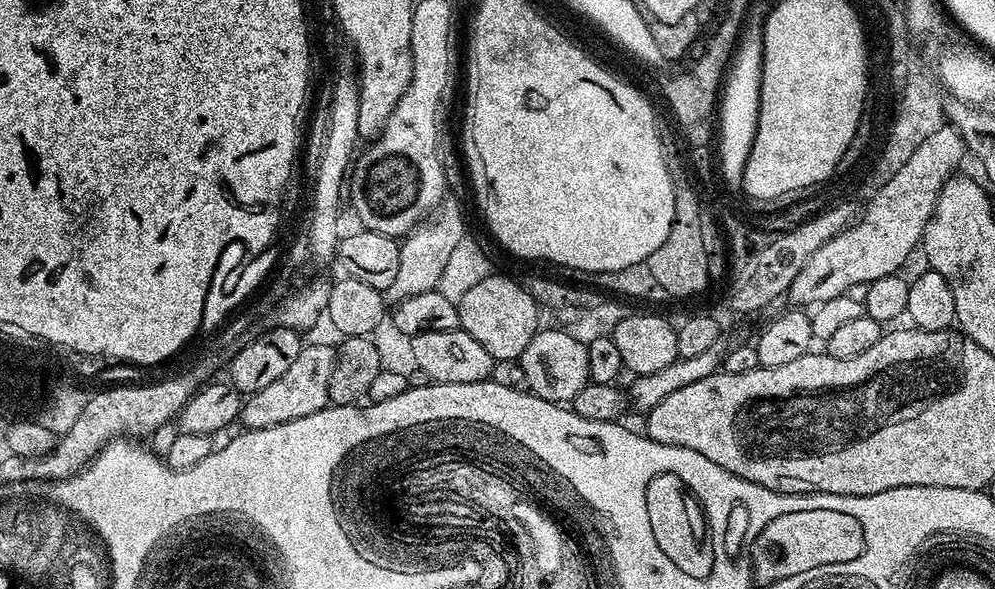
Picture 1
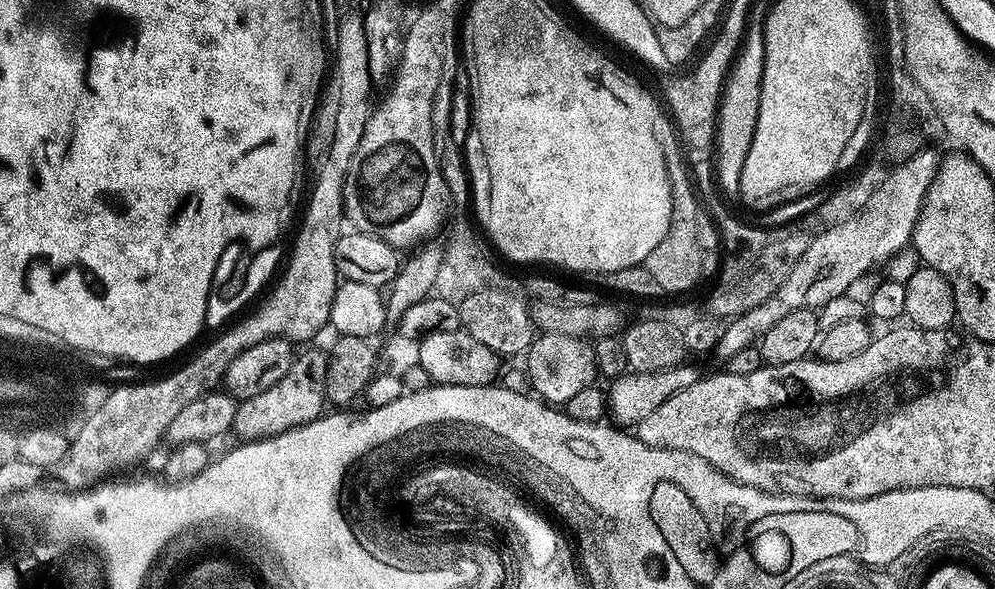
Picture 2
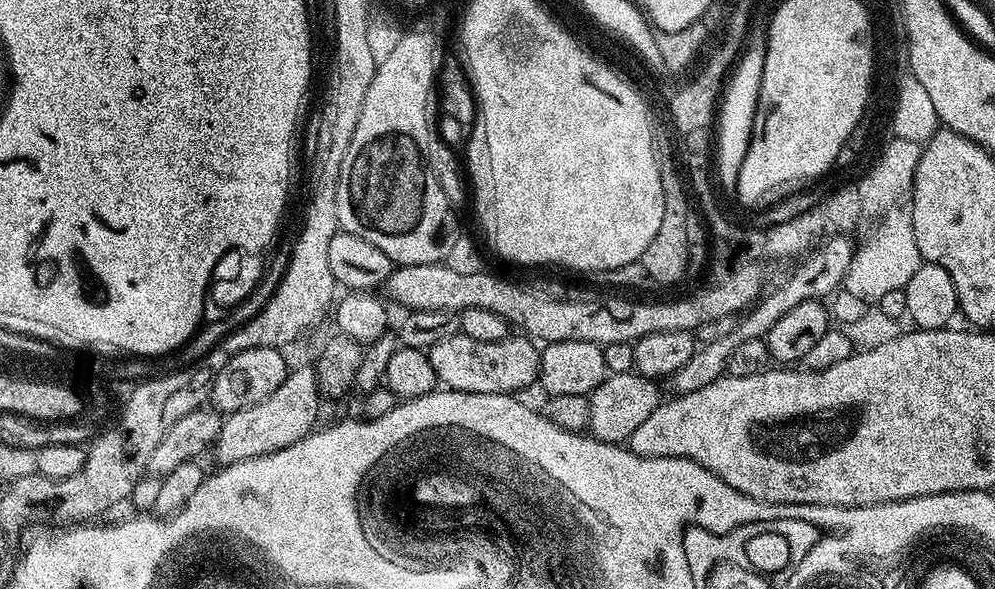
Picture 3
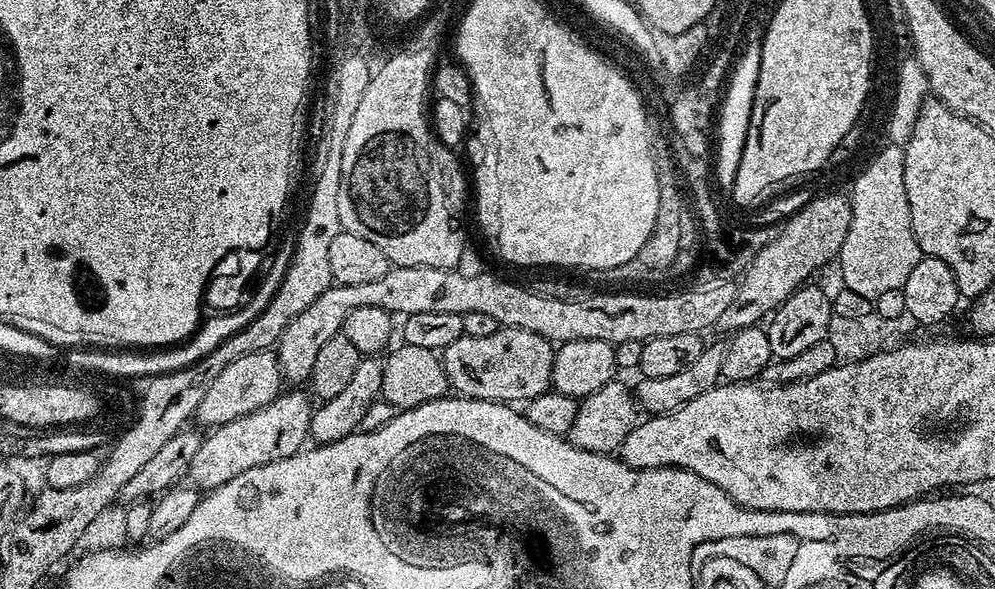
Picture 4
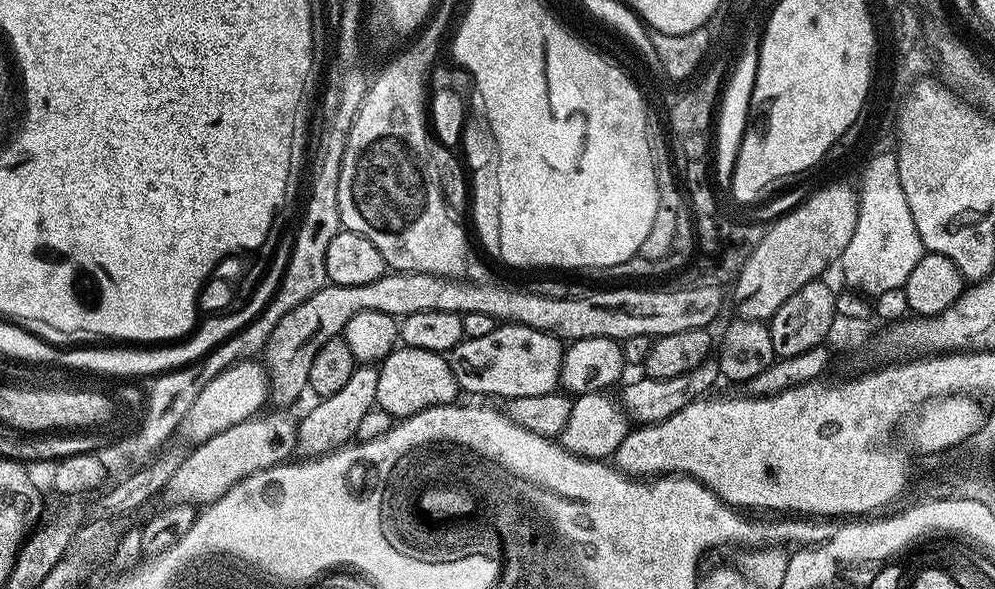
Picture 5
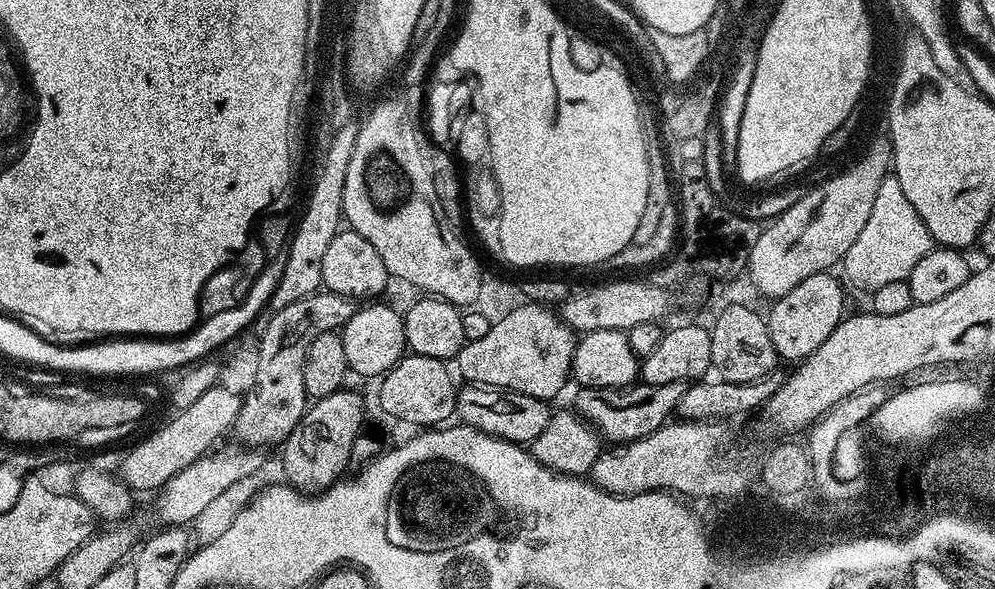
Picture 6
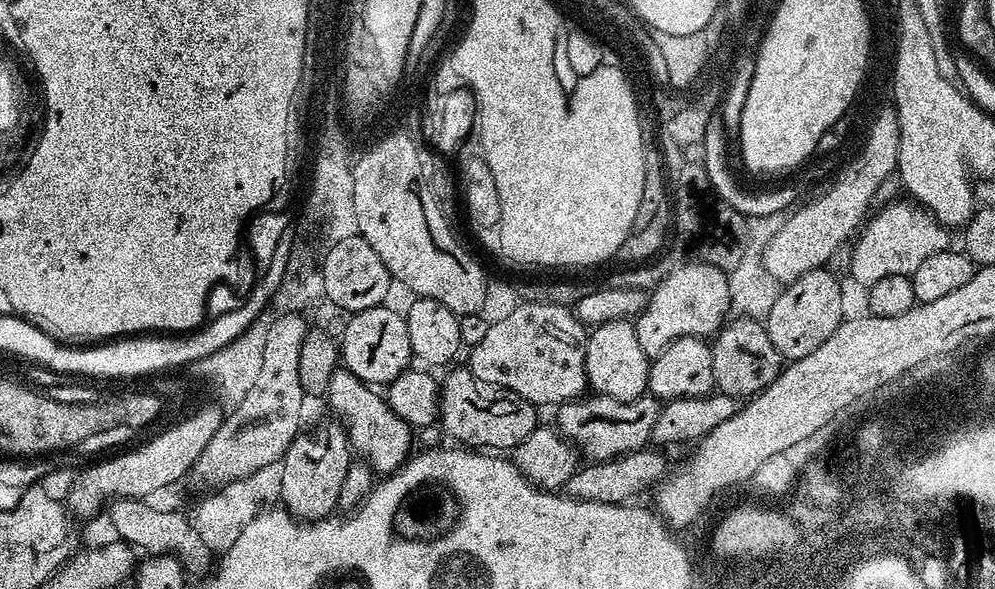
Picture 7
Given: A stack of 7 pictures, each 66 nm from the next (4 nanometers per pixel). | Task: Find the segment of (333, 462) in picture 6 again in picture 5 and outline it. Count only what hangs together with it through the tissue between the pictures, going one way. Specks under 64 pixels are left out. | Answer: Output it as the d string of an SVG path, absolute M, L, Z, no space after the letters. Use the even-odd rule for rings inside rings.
M360 366L337 394L323 397L316 402L297 423L297 455L304 458L322 458L345 447L355 439L359 423L369 412L373 411L378 386L378 371L372 366ZM316 456L316 457L312 457Z

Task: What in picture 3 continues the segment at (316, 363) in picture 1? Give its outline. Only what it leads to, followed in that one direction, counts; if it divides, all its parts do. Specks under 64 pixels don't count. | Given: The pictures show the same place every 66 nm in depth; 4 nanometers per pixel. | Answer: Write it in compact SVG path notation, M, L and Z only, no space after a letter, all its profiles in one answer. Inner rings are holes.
M293 367L287 378L270 394L270 398L262 398L262 402L254 402L254 406L246 406L237 412L229 412L223 417L221 432L214 443L214 451L221 465L246 462L250 458L269 456L294 442L317 427L316 419L320 416L322 397L318 390L318 378L315 367Z

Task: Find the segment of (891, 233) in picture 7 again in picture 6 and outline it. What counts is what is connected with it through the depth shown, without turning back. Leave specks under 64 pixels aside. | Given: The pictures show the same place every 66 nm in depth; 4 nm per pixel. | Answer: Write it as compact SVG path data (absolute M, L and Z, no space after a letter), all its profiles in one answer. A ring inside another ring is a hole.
M889 174L878 187L878 194L866 226L843 258L843 279L849 285L852 283L854 287L861 288L865 294L877 292L890 282L907 280L910 270L918 266L918 261L932 247L934 241L930 230L926 230L922 218L918 218L918 210L910 206L910 198L902 194L898 178L894 174Z

